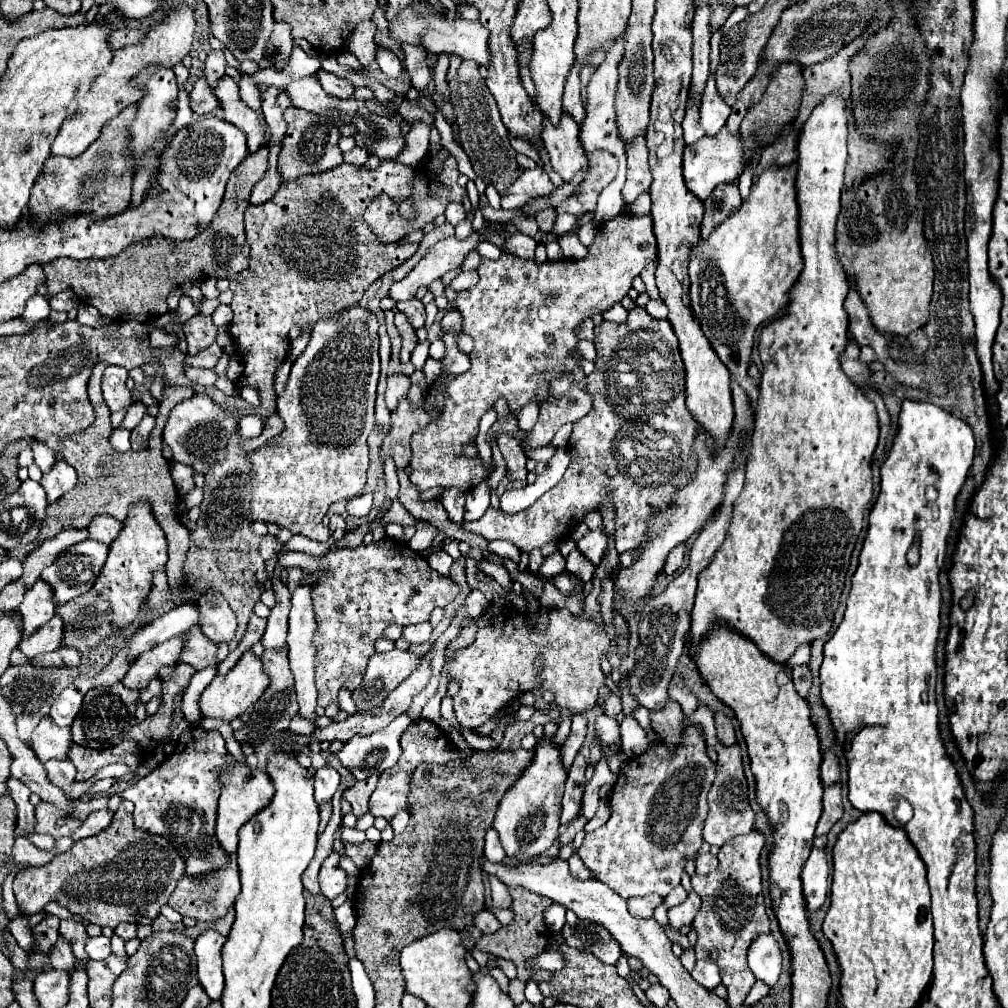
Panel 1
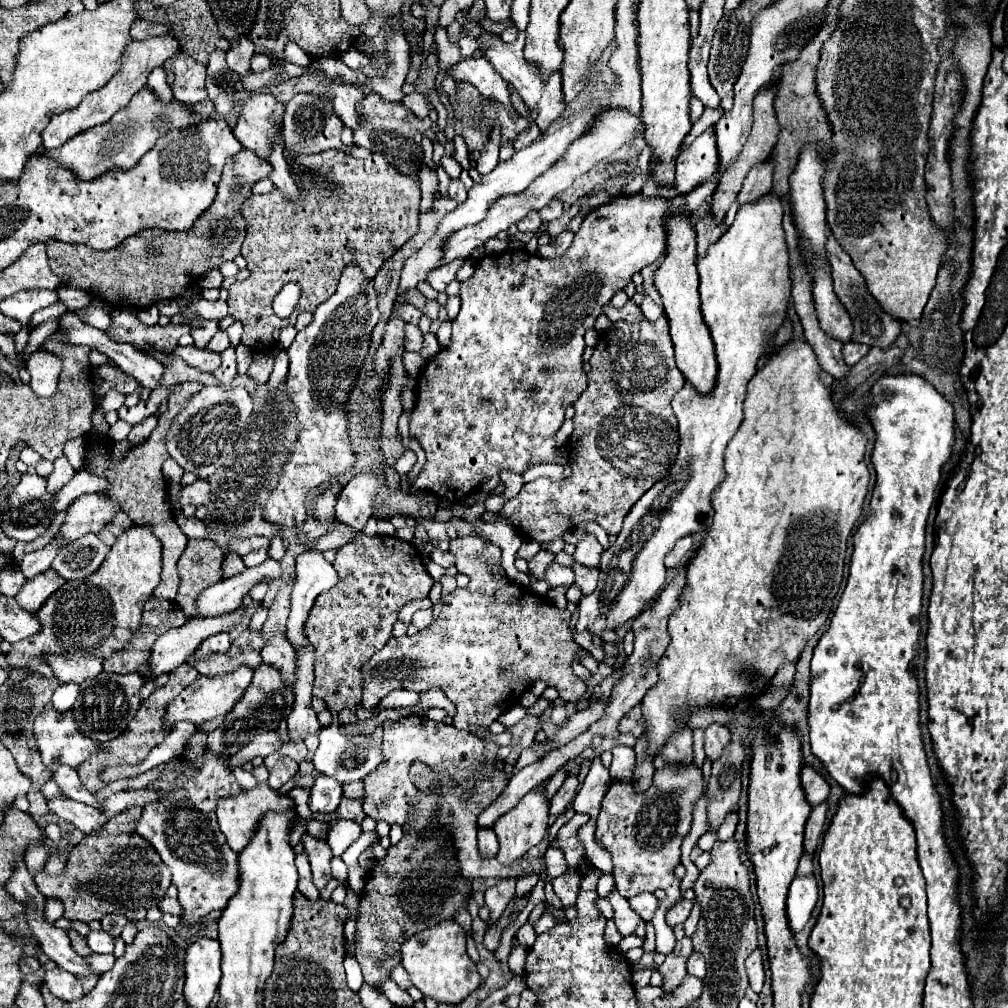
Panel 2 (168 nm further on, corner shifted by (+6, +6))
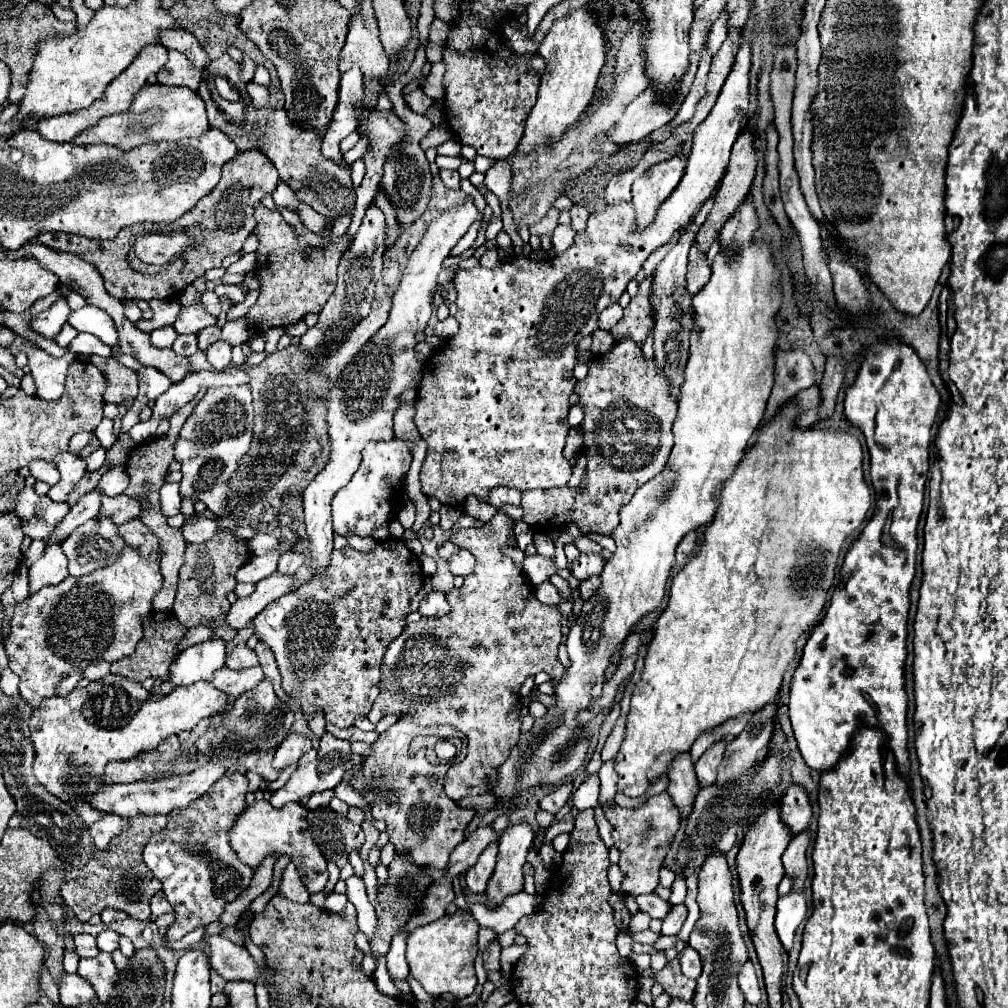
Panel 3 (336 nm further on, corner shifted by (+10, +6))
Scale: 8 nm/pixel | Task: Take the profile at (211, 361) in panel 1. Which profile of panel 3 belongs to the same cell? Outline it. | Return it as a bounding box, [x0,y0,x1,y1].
[220,318,252,346]

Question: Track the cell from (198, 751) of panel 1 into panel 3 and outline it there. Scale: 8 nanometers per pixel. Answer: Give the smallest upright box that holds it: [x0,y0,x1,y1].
[144,772,254,940]

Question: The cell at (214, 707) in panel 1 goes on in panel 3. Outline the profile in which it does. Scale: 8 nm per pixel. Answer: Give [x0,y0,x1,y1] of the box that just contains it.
[30,680,228,802]

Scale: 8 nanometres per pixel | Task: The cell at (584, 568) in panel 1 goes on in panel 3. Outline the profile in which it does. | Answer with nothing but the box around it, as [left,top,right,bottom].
[580,576,600,600]

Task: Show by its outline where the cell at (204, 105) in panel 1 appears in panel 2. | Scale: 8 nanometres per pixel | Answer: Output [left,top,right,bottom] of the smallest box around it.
[162,52,206,104]

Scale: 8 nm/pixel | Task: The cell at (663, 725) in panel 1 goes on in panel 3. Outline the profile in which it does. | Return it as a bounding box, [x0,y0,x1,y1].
[668,752,696,816]

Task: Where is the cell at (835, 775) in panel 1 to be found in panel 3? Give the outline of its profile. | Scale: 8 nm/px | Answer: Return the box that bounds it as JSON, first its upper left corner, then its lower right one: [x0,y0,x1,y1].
[782,782,812,834]

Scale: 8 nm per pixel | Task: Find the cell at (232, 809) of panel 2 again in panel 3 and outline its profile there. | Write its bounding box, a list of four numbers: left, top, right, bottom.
[228,800,328,892]

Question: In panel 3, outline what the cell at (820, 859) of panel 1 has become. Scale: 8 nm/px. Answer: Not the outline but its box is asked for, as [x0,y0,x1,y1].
[776,892,808,950]

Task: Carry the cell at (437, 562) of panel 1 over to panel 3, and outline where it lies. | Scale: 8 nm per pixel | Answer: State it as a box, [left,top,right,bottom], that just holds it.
[448,550,474,576]

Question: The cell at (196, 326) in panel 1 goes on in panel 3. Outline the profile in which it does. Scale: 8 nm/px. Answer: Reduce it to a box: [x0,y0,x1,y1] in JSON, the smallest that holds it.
[198,326,220,350]

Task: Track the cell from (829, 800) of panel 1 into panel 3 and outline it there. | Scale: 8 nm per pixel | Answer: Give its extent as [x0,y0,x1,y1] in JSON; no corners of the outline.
[782,830,810,890]

